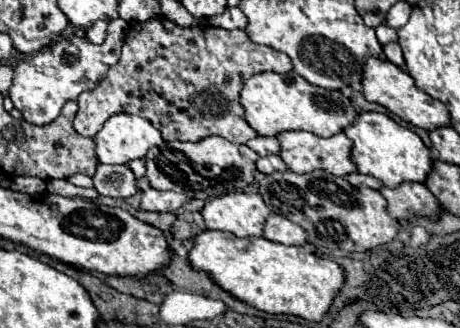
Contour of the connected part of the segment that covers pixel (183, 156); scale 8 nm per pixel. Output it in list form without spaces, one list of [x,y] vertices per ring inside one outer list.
[[[209,136],[203,138],[199,142],[169,142],[159,146],[153,146],[147,156],[145,156],[145,178],[149,180],[151,188],[157,190],[175,190],[175,192],[183,192],[189,198],[215,198],[227,192],[235,192],[235,190],[245,190],[247,186],[251,186],[253,182],[253,174],[255,174],[255,162],[257,162],[257,154],[243,144],[233,144],[221,136]]]

